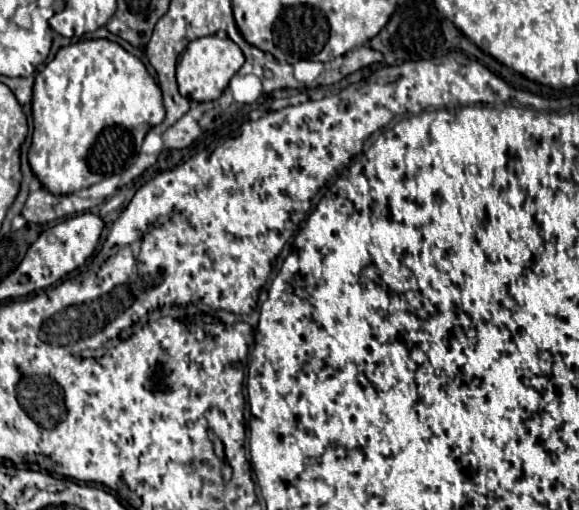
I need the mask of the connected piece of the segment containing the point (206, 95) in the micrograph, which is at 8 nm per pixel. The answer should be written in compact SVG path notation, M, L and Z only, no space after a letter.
M203 36L189 42L187 50L183 52L176 66L176 80L179 82L181 96L187 100L197 100L197 102L217 100L227 88L233 74L243 66L243 62L245 58L241 48L229 38L221 40L217 36Z

